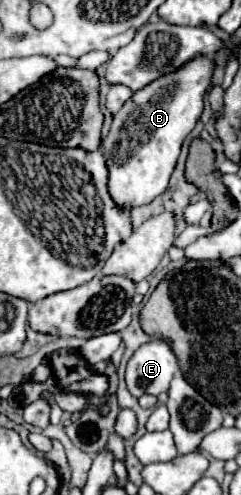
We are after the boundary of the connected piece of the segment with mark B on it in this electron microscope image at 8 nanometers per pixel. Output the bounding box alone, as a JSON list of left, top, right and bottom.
[102,57,214,211]

